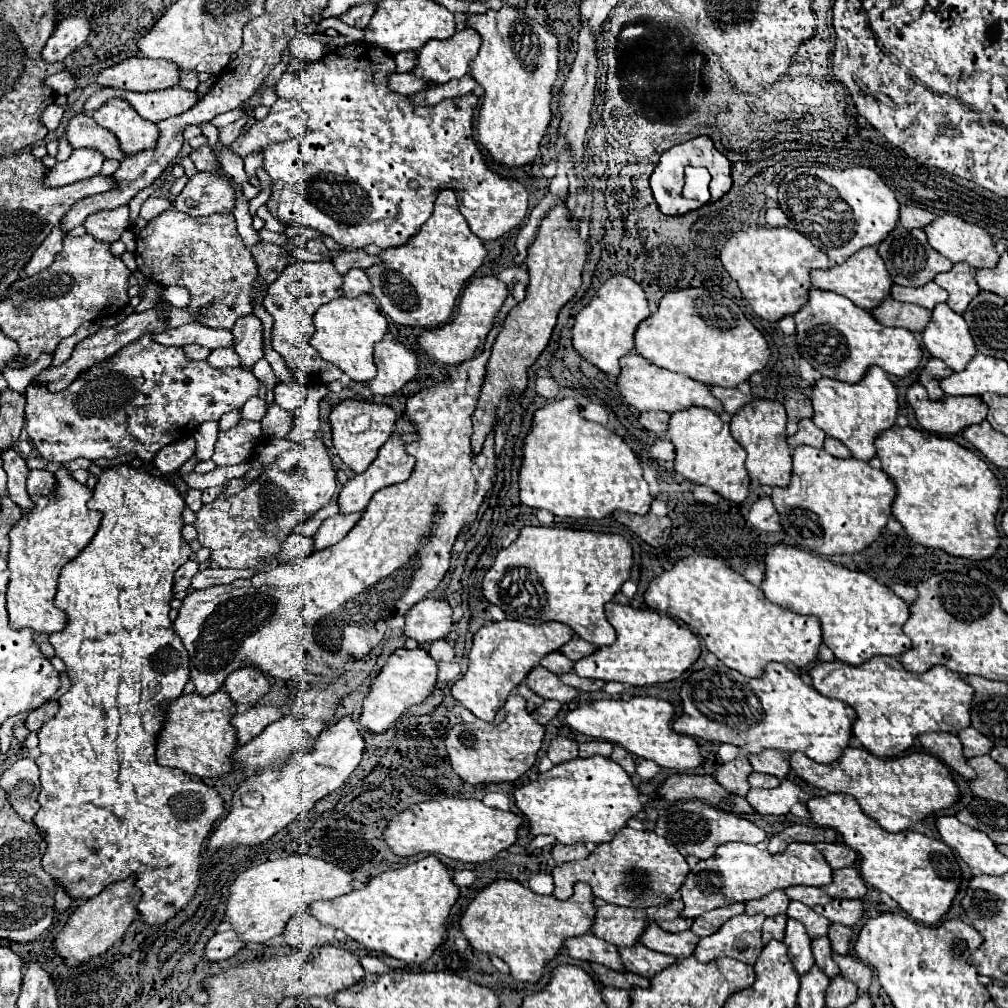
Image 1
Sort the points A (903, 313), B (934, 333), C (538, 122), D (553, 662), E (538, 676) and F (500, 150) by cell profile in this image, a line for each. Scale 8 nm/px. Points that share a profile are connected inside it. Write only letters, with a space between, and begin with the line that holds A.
A
B
C F
D
E

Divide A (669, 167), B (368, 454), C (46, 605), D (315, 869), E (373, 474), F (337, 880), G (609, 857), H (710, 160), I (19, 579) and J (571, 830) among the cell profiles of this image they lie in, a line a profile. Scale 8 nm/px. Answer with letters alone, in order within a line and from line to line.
A H
B
C I
D F
E
G
J

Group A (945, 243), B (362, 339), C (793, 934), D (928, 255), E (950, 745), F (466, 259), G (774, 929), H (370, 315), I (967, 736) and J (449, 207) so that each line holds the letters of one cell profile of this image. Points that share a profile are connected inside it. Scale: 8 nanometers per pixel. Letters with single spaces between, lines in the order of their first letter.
A
B H
C
D
E
F J
G
I

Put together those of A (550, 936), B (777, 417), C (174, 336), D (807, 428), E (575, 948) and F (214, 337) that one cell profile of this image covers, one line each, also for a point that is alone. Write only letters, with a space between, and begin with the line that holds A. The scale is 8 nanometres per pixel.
A
B
C F
D
E

